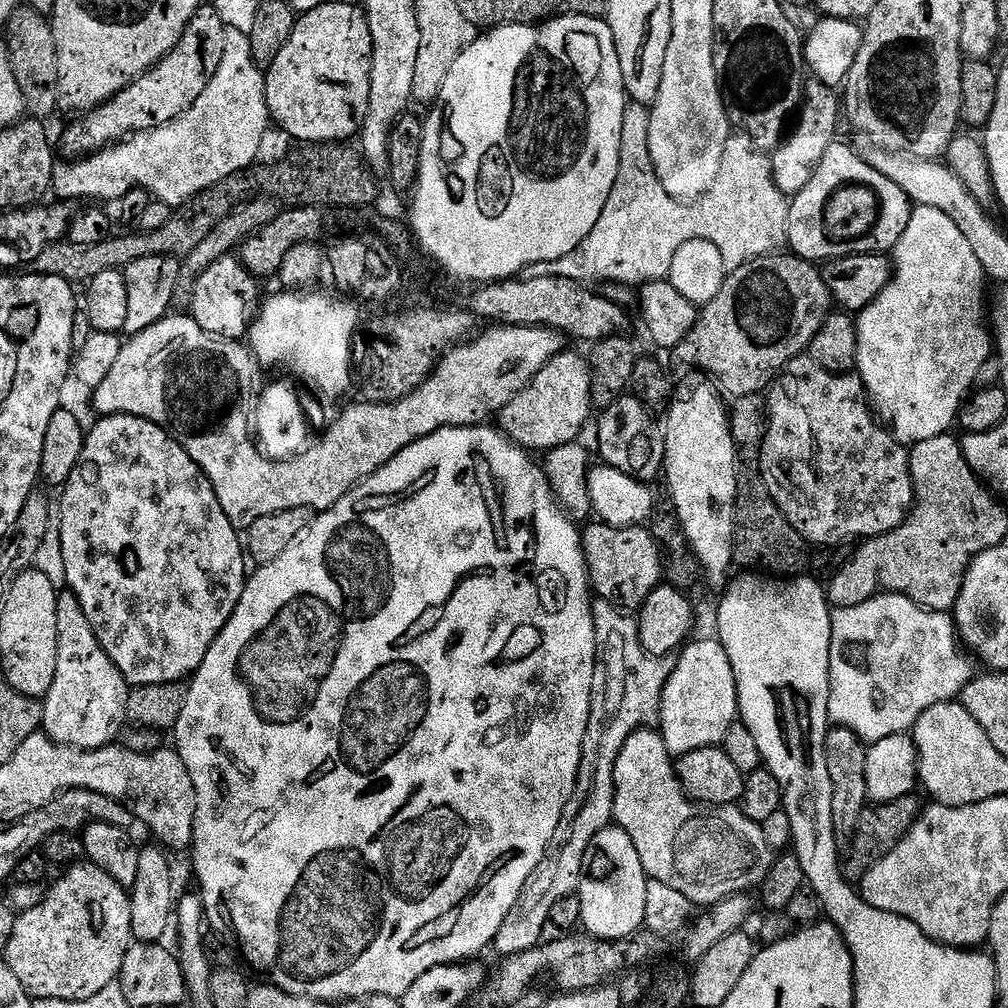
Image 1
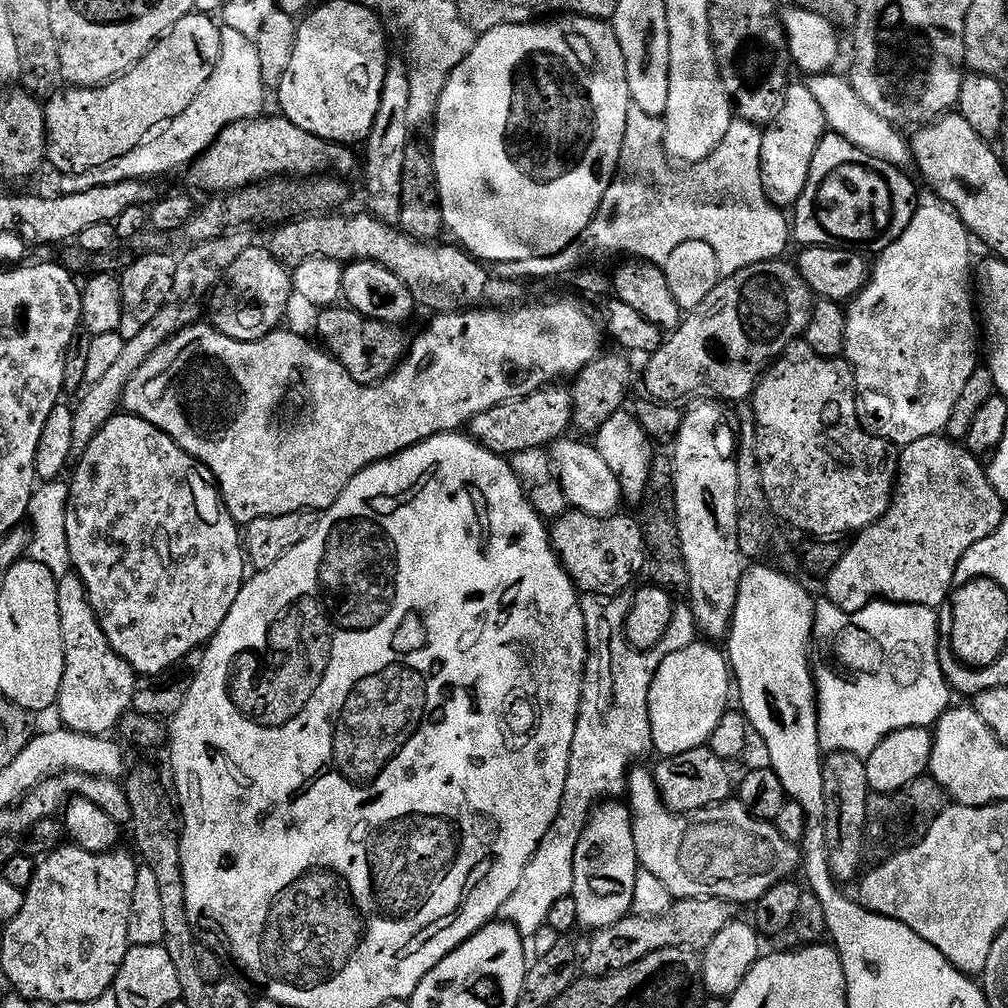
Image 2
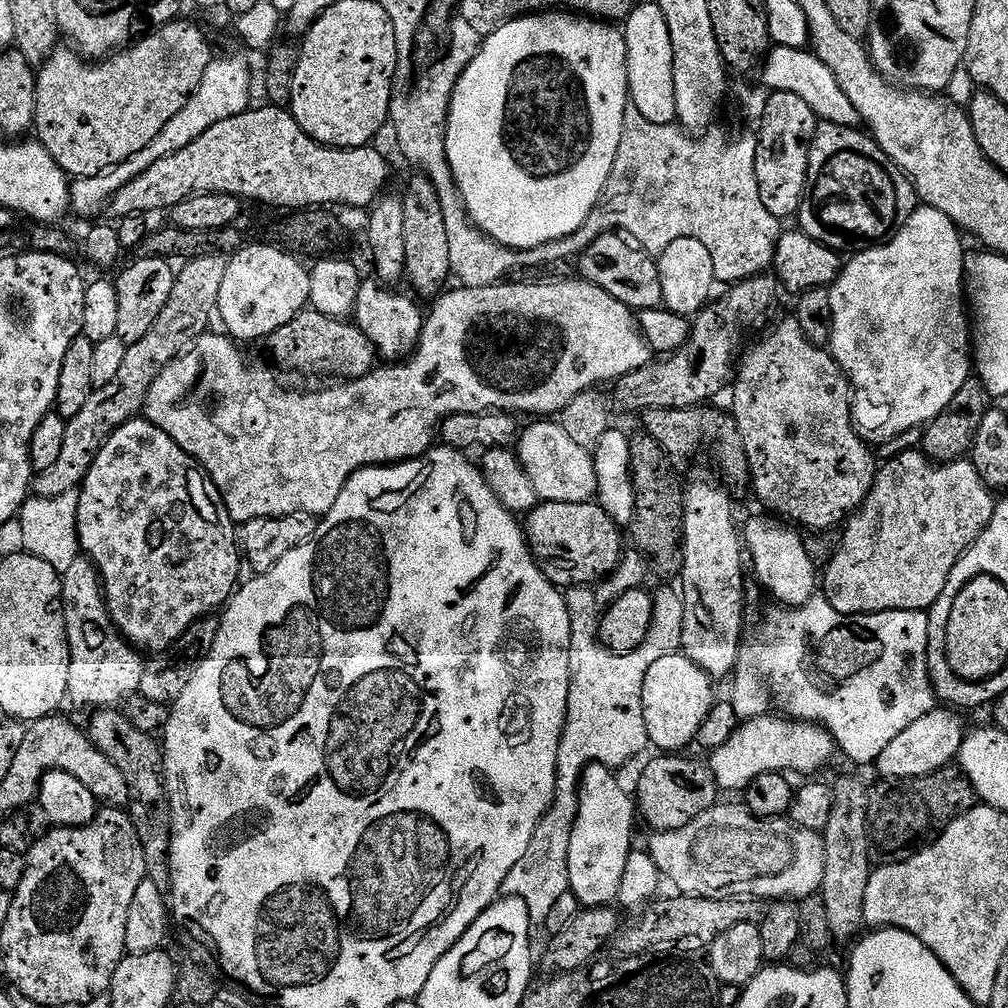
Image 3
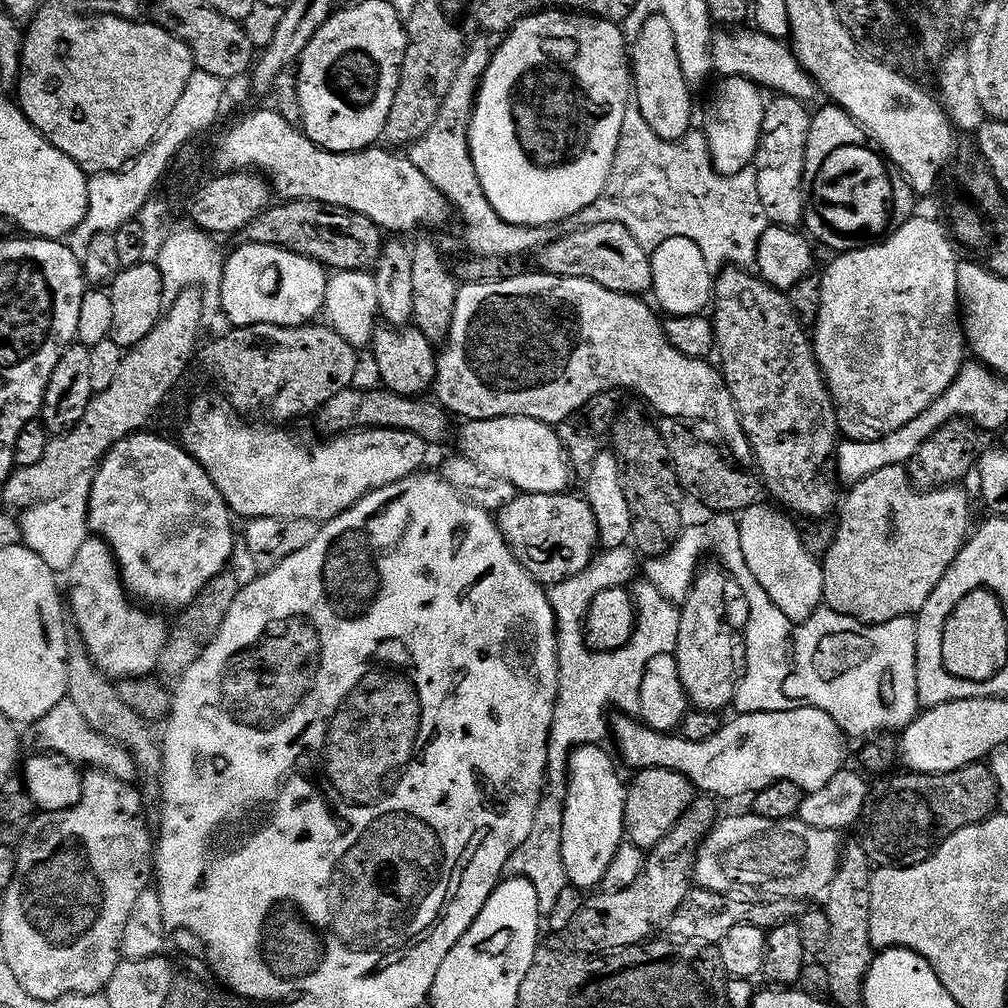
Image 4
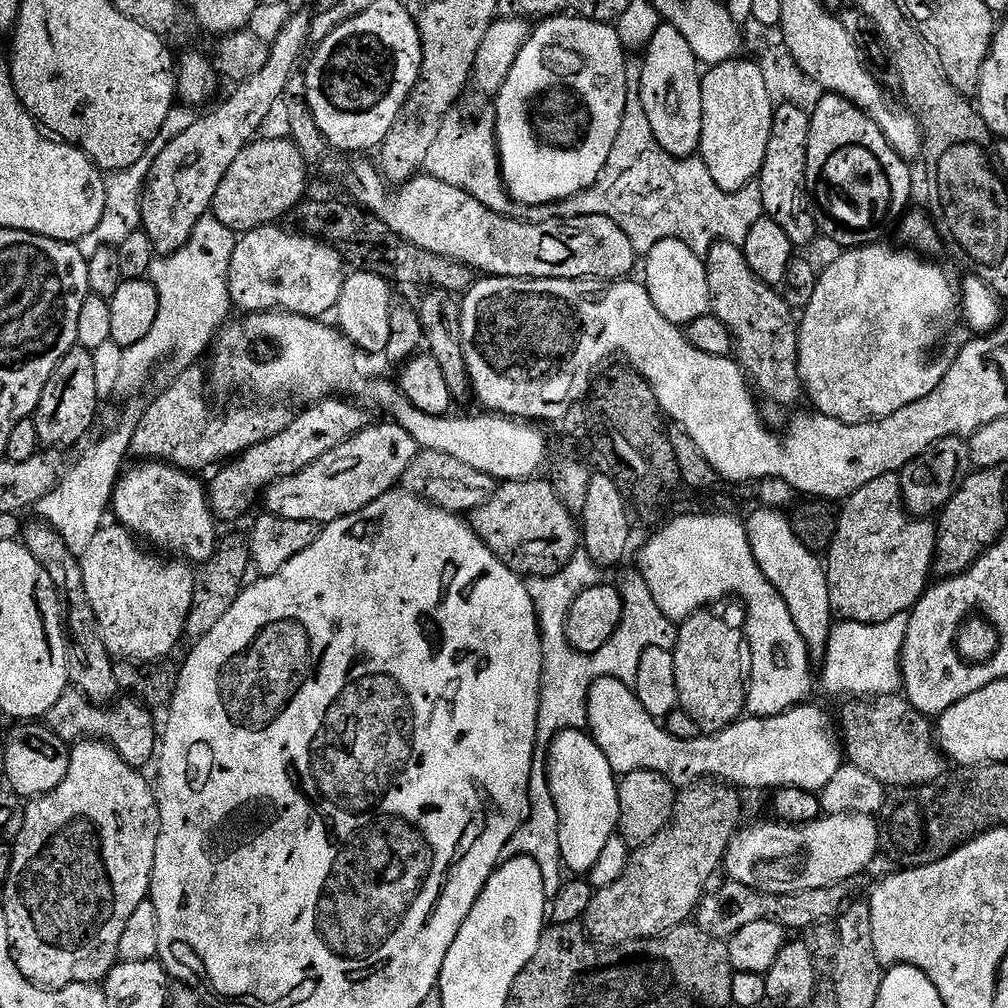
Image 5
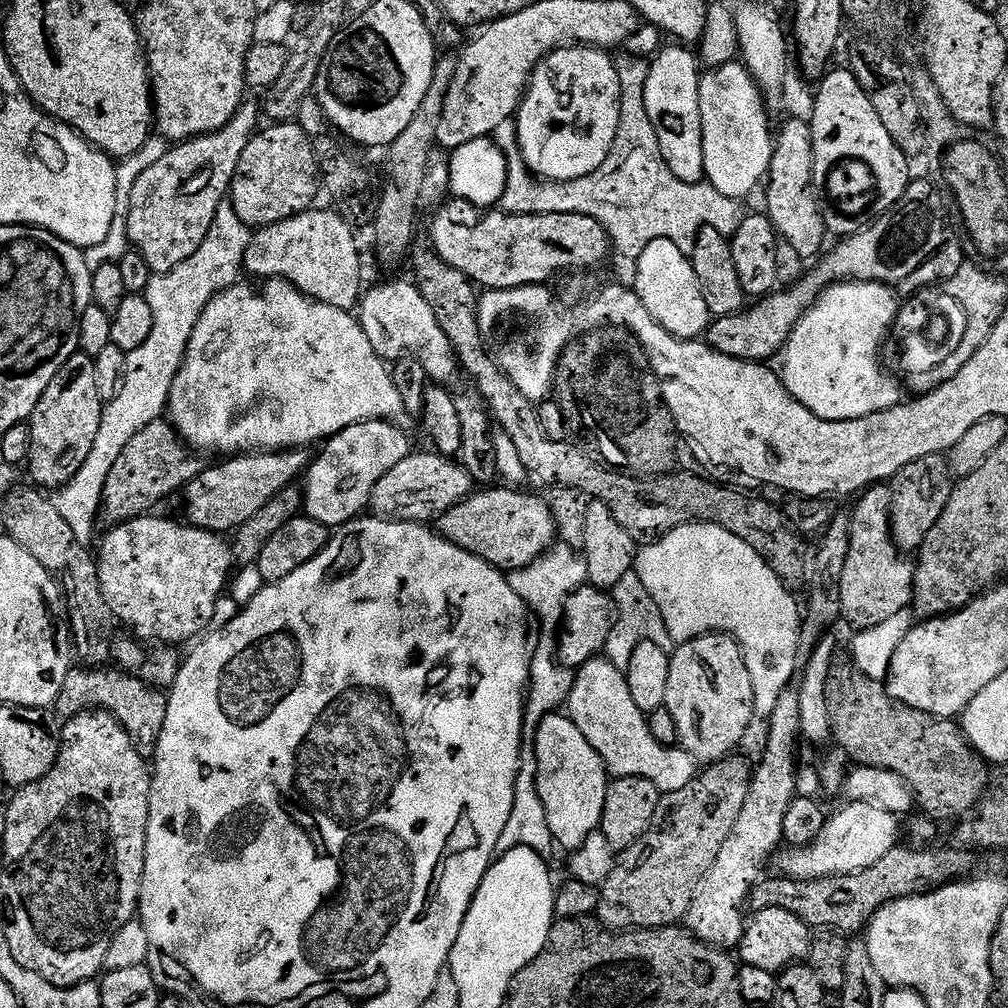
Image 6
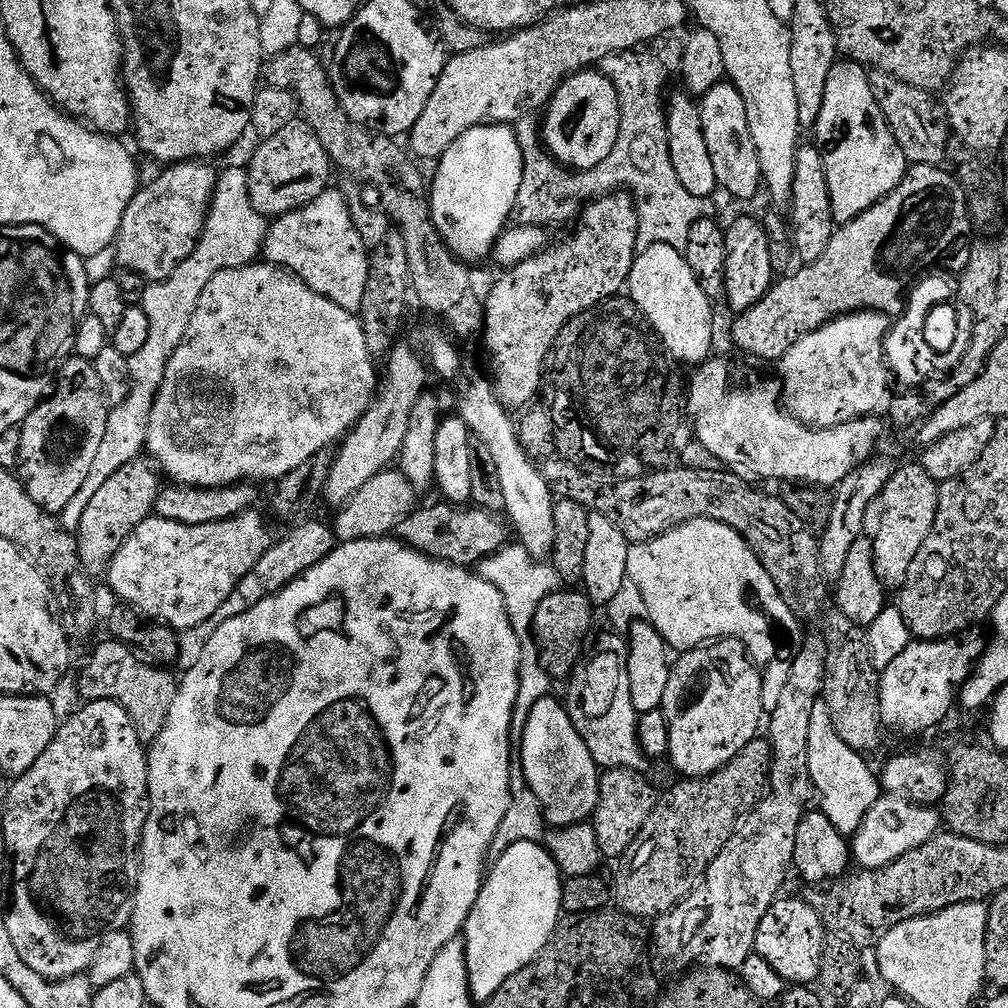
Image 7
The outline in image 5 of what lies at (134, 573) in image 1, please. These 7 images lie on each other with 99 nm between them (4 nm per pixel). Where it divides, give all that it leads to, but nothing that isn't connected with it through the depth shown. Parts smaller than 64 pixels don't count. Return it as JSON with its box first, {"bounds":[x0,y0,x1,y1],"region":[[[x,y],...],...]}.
{"bounds":[111,463,218,566],"region":[[[140,463],[144,464],[136,464],[133,468],[131,465],[116,481],[116,489],[112,491],[111,515],[120,527],[127,528],[145,545],[153,544],[148,546],[161,548],[156,550],[169,557],[179,558],[196,566],[203,565],[205,560],[216,553],[218,543],[218,521],[208,505],[205,485],[200,485],[193,473],[183,472],[173,464]]]}

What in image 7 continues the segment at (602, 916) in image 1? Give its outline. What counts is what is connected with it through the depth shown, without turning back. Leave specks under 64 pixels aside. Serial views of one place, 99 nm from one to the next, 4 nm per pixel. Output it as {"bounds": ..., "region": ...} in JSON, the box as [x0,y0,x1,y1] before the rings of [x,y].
{"bounds":[518,694,600,828],"region":[[[549,694],[530,710],[523,721],[524,733],[518,736],[518,764],[530,786],[530,790],[544,807],[544,819],[549,825],[565,828],[571,824],[583,824],[598,806],[600,772],[597,769],[582,734],[568,717],[568,709]]]}

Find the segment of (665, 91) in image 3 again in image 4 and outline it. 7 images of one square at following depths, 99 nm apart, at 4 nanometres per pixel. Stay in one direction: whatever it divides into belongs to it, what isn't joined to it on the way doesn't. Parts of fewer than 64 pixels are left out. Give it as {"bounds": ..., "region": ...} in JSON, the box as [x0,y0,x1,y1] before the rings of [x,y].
{"bounds":[630,14,693,142],"region":[[[653,14],[648,21],[640,28],[636,36],[636,45],[633,43],[630,48],[630,67],[634,81],[634,95],[638,98],[638,106],[642,110],[642,118],[650,122],[650,130],[658,134],[658,138],[680,142],[693,131],[692,125],[692,92],[693,85],[686,82],[682,74],[682,62],[678,60],[678,46],[674,44],[674,29],[670,22],[659,14]]]}

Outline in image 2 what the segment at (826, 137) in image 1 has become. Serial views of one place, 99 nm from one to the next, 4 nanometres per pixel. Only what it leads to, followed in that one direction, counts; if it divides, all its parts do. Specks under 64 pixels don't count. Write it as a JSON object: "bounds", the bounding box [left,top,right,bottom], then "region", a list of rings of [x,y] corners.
{"bounds":[762,83,827,209],"region":[[[789,83],[784,92],[784,105],[772,123],[763,129],[762,138],[762,186],[770,203],[777,208],[791,209],[802,198],[802,190],[806,190],[810,178],[810,162],[814,162],[814,150],[818,150],[818,142],[822,142],[827,128],[826,114],[822,106],[818,106],[807,83]]]}

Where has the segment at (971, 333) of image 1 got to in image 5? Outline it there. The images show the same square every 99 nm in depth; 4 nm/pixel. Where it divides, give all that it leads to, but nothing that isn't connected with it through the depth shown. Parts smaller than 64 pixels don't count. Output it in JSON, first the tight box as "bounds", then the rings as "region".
{"bounds":[799,243,958,424],"region":[[[883,243],[869,244],[863,248],[849,248],[841,251],[840,257],[829,266],[828,269],[819,273],[817,286],[813,289],[806,307],[799,321],[800,330],[800,382],[803,391],[812,399],[812,404],[817,413],[840,420],[843,424],[866,424],[869,420],[881,420],[892,416],[898,410],[910,406],[910,402],[918,402],[918,398],[926,398],[930,390],[942,382],[942,378],[948,373],[948,364],[940,356],[932,356],[940,348],[944,335],[958,324],[958,292],[952,289],[948,276],[936,264],[931,264],[931,259],[917,254],[912,250],[896,248],[883,248]]]}

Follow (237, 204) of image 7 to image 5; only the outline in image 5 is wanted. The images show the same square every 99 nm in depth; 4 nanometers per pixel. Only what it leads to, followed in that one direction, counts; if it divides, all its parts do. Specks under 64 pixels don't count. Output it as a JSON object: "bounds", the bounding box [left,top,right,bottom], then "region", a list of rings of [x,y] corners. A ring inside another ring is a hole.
{"bounds":[35,214,237,558],"region":[[[209,214],[194,226],[194,234],[190,234],[186,246],[161,255],[152,263],[147,279],[158,290],[158,318],[154,318],[154,330],[142,342],[124,349],[122,385],[125,389],[142,387],[163,360],[168,360],[173,373],[179,374],[193,367],[199,361],[196,359],[211,349],[220,329],[229,323],[234,312],[228,275],[237,239],[237,233]],[[130,418],[130,420],[122,421],[113,432],[106,433],[69,472],[65,471],[63,473],[62,479],[56,488],[50,490],[50,494],[46,494],[46,498],[39,500],[35,506],[35,515],[40,515],[37,517],[43,523],[49,524],[59,534],[62,542],[66,542],[66,546],[72,551],[73,556],[77,558],[86,550],[86,546],[90,546],[94,534],[98,534],[98,530],[105,527],[106,519],[104,520],[104,515],[106,517],[109,515],[112,491],[116,489],[116,481],[120,479],[125,471],[126,463],[124,464],[124,459],[127,458],[128,452],[133,451],[132,435],[135,429],[136,420]]]}

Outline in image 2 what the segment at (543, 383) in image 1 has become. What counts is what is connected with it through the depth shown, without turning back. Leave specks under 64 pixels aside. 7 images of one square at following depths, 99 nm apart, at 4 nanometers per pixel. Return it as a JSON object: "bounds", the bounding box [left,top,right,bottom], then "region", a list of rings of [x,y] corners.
{"bounds":[466,386,572,458],"region":[[[549,386],[540,388],[526,398],[502,402],[482,410],[468,421],[466,428],[472,439],[486,450],[510,458],[522,450],[548,448],[569,431],[572,425],[572,393],[567,387]]]}

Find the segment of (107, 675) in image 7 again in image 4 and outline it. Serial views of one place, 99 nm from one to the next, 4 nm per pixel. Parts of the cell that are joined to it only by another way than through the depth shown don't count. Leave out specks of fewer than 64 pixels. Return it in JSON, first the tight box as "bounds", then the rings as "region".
{"bounds":[32,698,136,784],"region":[[[66,698],[58,702],[58,706],[54,706],[54,710],[46,714],[46,718],[34,725],[33,732],[36,732],[32,736],[33,749],[36,752],[62,754],[62,758],[66,758],[72,764],[104,772],[123,784],[132,784],[136,780],[136,763],[132,755],[121,744],[115,744],[110,738],[98,734],[98,730],[94,730],[94,726],[90,726],[90,722],[82,718],[82,713],[78,706],[74,706],[72,700]]]}

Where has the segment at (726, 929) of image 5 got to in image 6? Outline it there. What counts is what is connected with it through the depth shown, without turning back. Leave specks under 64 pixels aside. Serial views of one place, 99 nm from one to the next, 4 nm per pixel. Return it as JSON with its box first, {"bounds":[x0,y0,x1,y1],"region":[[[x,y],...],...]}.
{"bounds":[754,846,973,934],"region":[[[897,846],[894,850],[890,850],[890,854],[886,854],[886,858],[878,858],[878,862],[874,862],[874,866],[870,866],[861,872],[851,872],[845,876],[828,876],[825,880],[776,878],[773,884],[761,883],[755,889],[754,896],[755,899],[764,900],[760,901],[763,907],[785,908],[794,914],[798,914],[798,918],[802,918],[802,922],[806,922],[808,927],[813,930],[831,930],[836,934],[849,934],[848,932],[860,934],[867,929],[868,923],[874,918],[874,914],[885,908],[890,902],[901,900],[907,896],[919,896],[922,892],[940,888],[944,884],[950,884],[954,880],[967,877],[973,871],[973,869],[971,870],[973,853],[959,846],[951,846],[952,848],[911,847]]]}

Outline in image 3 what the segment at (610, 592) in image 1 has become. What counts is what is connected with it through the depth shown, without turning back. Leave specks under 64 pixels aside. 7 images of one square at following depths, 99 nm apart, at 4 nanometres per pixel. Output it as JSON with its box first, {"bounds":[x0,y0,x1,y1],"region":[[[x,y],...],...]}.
{"bounds":[526,500,626,590],"region":[[[546,500],[526,516],[528,549],[540,565],[542,574],[561,590],[595,586],[611,576],[626,551],[626,540],[620,537],[620,532],[621,525],[616,524],[596,502],[575,504]]]}

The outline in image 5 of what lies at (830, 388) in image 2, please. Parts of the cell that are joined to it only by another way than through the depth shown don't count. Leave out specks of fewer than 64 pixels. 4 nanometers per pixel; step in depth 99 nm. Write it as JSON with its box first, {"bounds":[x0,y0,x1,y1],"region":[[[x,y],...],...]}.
{"bounds":[703,240,802,408],"region":[[[718,240],[710,246],[707,256],[703,257],[706,266],[706,282],[710,282],[711,315],[716,316],[728,328],[734,345],[734,359],[744,375],[754,385],[761,397],[765,396],[772,404],[788,408],[802,400],[800,382],[800,330],[797,313],[784,300],[783,295],[773,285],[763,284],[750,270],[744,249],[739,244]]]}

